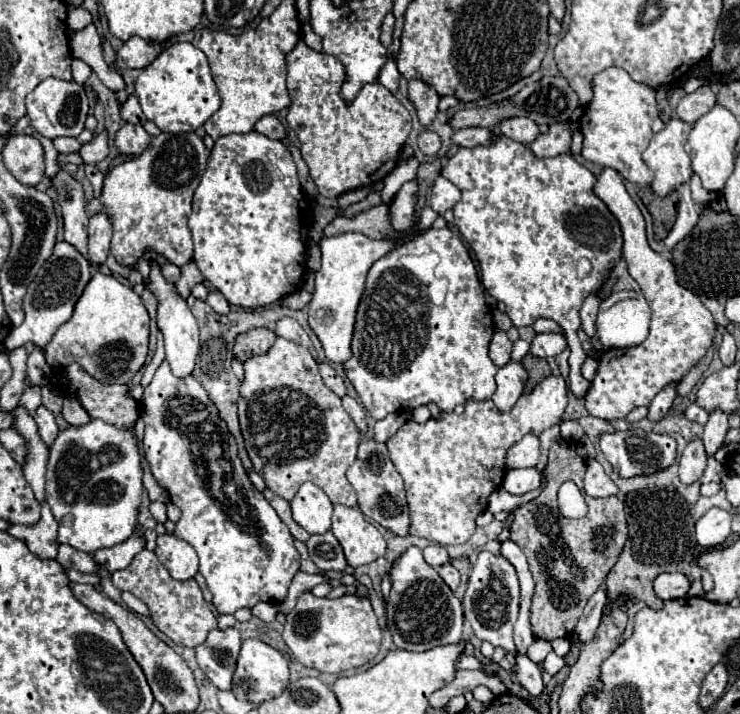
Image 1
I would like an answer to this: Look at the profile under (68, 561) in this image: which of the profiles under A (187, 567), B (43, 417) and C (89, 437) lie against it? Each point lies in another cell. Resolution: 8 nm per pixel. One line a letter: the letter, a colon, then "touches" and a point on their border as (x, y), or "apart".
A: apart
B: apart
C: touches (75, 548)

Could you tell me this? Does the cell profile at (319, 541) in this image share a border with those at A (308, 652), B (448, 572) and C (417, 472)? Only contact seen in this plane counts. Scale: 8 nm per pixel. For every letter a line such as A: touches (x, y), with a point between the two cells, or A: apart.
A: apart
B: apart
C: apart

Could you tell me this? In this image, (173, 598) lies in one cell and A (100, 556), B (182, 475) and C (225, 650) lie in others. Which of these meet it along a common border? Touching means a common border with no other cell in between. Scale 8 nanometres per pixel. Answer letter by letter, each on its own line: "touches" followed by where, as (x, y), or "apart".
A: touches (129, 563)
B: touches (213, 608)
C: touches (206, 638)

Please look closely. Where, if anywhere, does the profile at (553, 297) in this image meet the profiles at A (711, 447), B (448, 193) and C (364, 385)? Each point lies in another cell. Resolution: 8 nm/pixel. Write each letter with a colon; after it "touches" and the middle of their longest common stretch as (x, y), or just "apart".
A: apart
B: touches (455, 186)
C: touches (467, 246)

